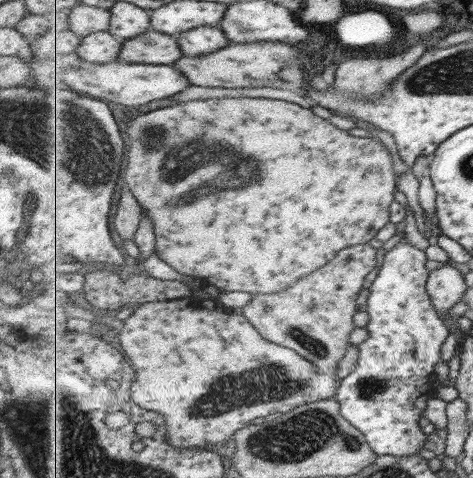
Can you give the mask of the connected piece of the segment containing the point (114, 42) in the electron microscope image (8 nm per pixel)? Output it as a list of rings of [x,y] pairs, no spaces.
[[[109,30],[95,32],[83,37],[75,59],[93,64],[112,64],[119,60],[123,43],[123,39],[117,38]]]

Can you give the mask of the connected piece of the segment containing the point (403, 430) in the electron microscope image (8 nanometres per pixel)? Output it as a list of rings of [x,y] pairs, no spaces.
[[[403,236],[383,259],[384,263],[369,287],[369,322],[365,326],[369,337],[357,346],[359,354],[355,369],[341,381],[335,399],[341,404],[344,418],[360,430],[378,456],[413,456],[424,449],[423,445],[427,440],[419,426],[419,420],[427,414],[429,399],[432,399],[438,390],[438,387],[433,385],[433,374],[441,360],[441,346],[449,338],[450,332],[428,293],[431,272],[425,266],[425,249],[415,248]]]

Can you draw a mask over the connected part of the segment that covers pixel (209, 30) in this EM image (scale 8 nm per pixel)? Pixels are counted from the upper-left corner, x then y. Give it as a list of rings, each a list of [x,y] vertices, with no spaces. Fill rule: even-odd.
[[[201,25],[175,36],[184,55],[207,55],[229,44],[227,34],[220,26]]]

